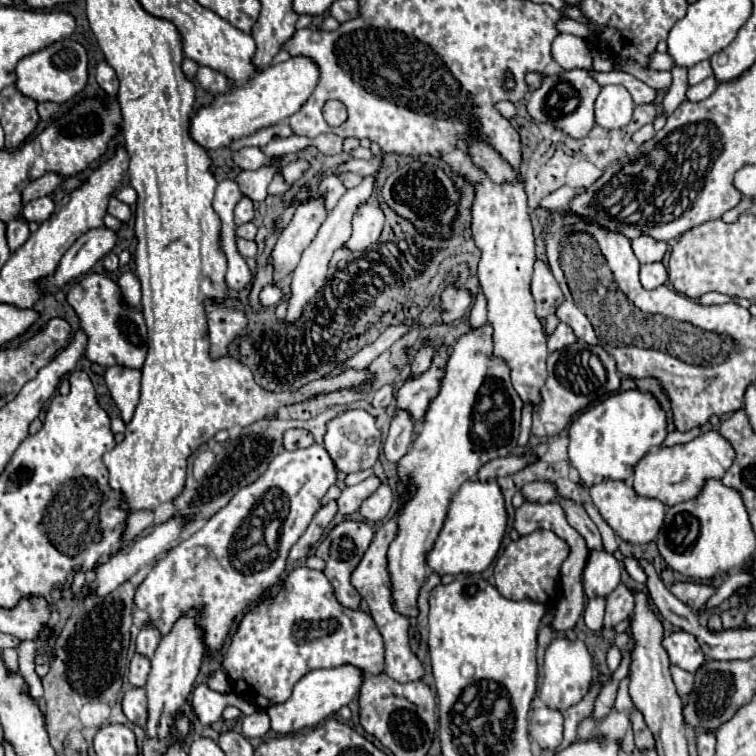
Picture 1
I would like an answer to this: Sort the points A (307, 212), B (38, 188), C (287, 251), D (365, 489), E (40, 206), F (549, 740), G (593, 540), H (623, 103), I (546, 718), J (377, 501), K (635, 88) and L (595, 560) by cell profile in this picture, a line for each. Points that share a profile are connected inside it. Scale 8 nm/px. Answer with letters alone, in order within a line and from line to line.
A C
B
D
E
F I
G
H
J
K
L

